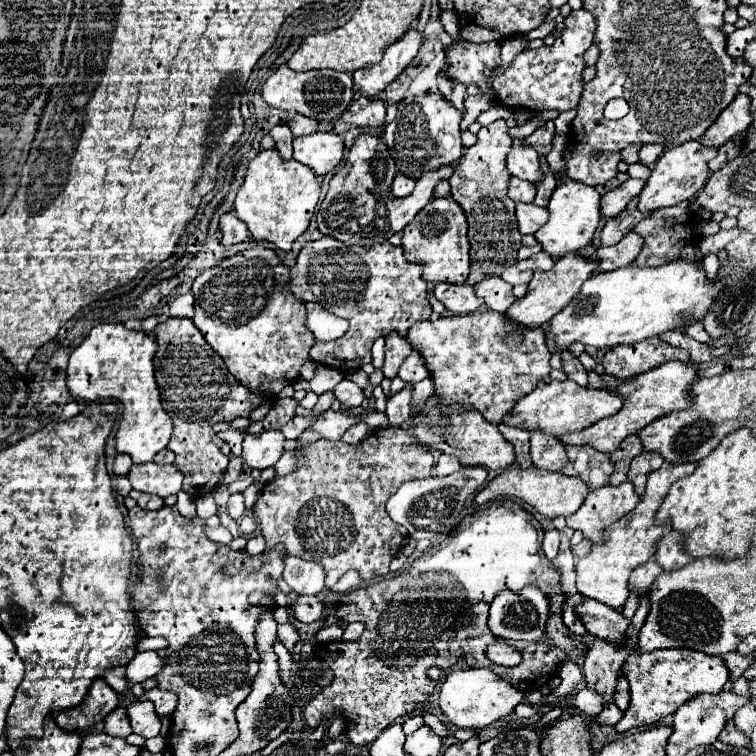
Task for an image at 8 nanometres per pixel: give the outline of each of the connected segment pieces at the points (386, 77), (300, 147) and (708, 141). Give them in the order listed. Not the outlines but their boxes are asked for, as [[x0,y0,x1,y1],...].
[[353,29,423,97],[293,133,343,175],[701,93,751,147]]

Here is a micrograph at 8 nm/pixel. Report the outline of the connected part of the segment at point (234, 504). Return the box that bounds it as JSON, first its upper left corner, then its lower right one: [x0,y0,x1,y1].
[227,493,245,519]

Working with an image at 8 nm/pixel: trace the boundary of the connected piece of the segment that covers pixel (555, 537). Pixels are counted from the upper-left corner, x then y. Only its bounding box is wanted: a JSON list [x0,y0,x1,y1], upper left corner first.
[543,529,559,561]

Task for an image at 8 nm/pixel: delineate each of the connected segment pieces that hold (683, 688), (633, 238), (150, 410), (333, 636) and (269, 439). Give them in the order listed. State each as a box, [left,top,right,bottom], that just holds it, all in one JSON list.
[[615,649,731,733],[593,231,643,271],[67,323,173,463],[317,623,343,643],[241,431,285,469]]

